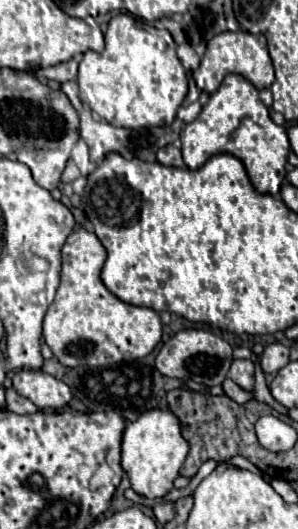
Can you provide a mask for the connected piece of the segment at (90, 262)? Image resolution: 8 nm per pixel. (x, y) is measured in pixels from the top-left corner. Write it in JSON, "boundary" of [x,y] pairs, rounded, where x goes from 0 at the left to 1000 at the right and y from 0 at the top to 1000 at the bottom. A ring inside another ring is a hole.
{"boundary":[[[289,431],[248,435],[208,469],[208,522],[181,571],[168,575],[148,601],[148,643],[161,643],[168,662],[215,692],[369,692],[409,681],[450,681],[497,673],[544,639],[537,597],[510,582],[443,578],[389,563],[342,533],[336,514],[356,495],[356,469],[322,450],[315,439]]]}

